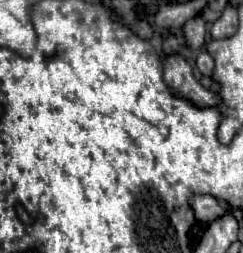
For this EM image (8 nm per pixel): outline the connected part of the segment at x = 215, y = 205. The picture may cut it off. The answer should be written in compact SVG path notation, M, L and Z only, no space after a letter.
M194 196L192 198L192 208L194 208L194 214L200 222L204 224L210 224L214 222L216 218L224 216L226 214L226 208L220 200L216 200L214 196Z

